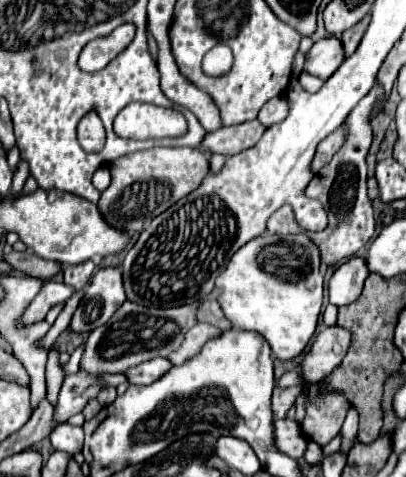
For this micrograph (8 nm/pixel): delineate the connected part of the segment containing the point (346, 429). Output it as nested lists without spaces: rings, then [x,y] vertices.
[[[351,408],[347,412],[347,418],[345,418],[343,428],[341,428],[341,448],[339,448],[341,454],[349,452],[349,448],[355,444],[355,438],[357,438],[357,420],[359,420],[357,412]]]

